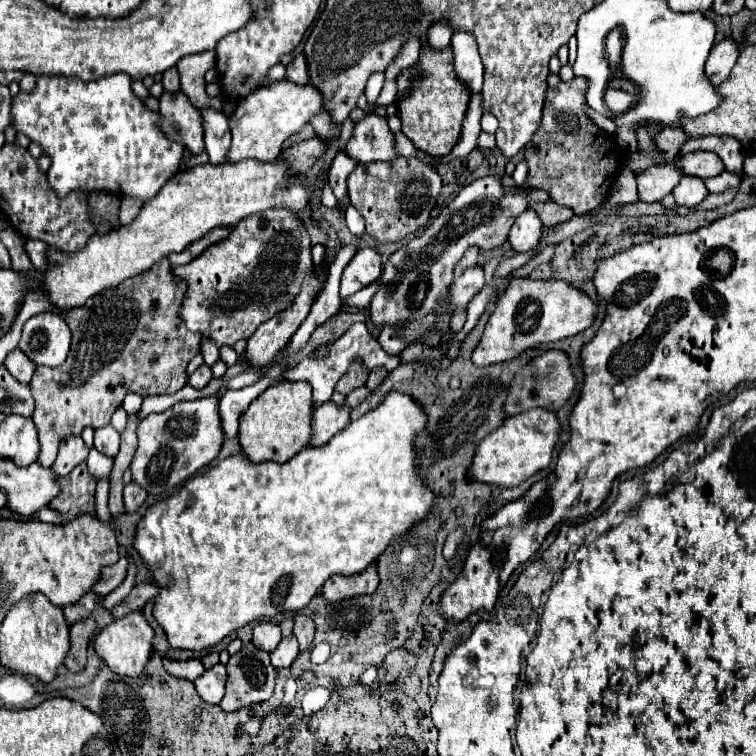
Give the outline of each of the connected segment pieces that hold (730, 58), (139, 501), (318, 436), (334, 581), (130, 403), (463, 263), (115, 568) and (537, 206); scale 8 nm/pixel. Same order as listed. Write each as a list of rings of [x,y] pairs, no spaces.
[[[724,38],[712,48],[710,58],[706,62],[706,74],[714,86],[720,86],[728,78],[738,56],[740,56],[740,46],[734,38]]]
[[[134,482],[124,486],[124,508],[128,514],[136,512],[144,504],[144,500],[146,500],[146,492],[140,490],[140,486],[136,486]]]
[[[324,402],[316,406],[312,416],[310,446],[324,446],[336,432],[340,432],[350,422],[350,408],[336,406],[334,402]]]
[[[370,566],[366,572],[360,572],[354,576],[332,576],[324,584],[322,594],[332,604],[332,602],[340,602],[344,598],[356,598],[356,596],[372,594],[376,590],[376,586],[378,586],[376,566]]]
[[[128,393],[123,400],[122,407],[128,414],[138,413],[143,402],[142,396]]]
[[[470,246],[466,252],[464,252],[464,256],[460,258],[460,262],[456,264],[456,268],[454,268],[454,274],[456,276],[460,276],[466,268],[470,268],[470,266],[476,266],[476,258],[478,258],[478,248],[474,248],[474,246]]]
[[[122,556],[116,564],[106,566],[106,568],[102,570],[102,578],[104,578],[104,582],[102,582],[102,586],[96,586],[96,594],[106,596],[106,594],[110,594],[116,586],[120,586],[122,580],[126,578],[126,566],[128,566],[128,562],[126,562],[124,556]]]
[[[548,200],[548,202],[530,202],[530,208],[538,212],[540,220],[544,226],[556,226],[564,220],[570,220],[574,216],[574,212],[566,206],[560,206],[556,204],[554,200]]]

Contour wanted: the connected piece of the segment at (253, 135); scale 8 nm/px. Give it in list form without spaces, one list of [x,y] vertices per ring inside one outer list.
[[[278,80],[268,86],[262,86],[256,90],[256,94],[248,94],[244,98],[232,120],[232,146],[228,152],[230,162],[240,162],[244,158],[254,158],[258,162],[274,162],[280,156],[282,142],[288,140],[292,134],[300,132],[304,124],[310,122],[312,116],[326,110],[326,98],[324,94],[314,86],[298,86],[290,80]]]

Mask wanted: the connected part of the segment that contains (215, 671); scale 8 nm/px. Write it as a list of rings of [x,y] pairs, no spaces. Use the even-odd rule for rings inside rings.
[[[216,664],[210,670],[206,670],[200,678],[194,680],[196,692],[200,694],[202,700],[206,700],[210,704],[218,704],[224,696],[224,690],[226,690],[226,678],[228,678],[226,666]]]

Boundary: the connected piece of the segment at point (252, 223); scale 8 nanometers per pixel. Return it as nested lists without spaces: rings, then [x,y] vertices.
[[[266,210],[264,214],[254,214],[252,218],[238,222],[224,240],[208,246],[190,264],[174,266],[174,274],[188,282],[188,294],[180,310],[188,330],[212,338],[218,346],[234,346],[234,342],[248,338],[270,316],[276,316],[280,310],[292,306],[294,296],[300,292],[304,280],[308,280],[314,270],[310,248],[310,236],[304,230],[300,218],[284,214],[284,210]]]

